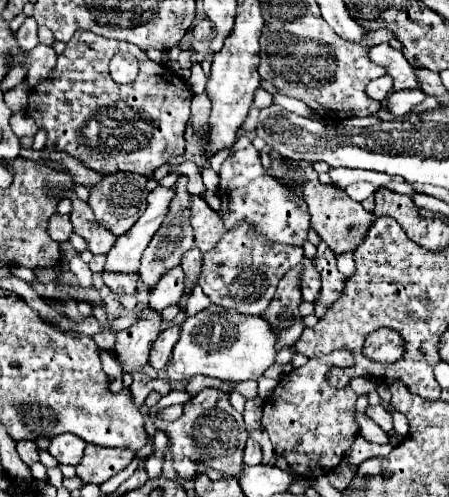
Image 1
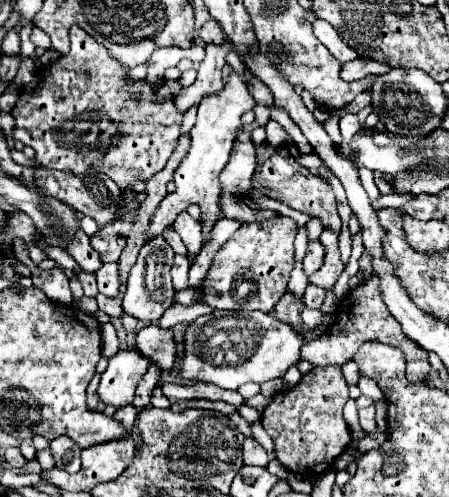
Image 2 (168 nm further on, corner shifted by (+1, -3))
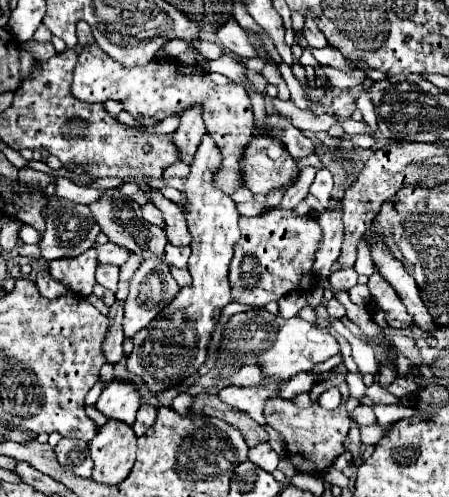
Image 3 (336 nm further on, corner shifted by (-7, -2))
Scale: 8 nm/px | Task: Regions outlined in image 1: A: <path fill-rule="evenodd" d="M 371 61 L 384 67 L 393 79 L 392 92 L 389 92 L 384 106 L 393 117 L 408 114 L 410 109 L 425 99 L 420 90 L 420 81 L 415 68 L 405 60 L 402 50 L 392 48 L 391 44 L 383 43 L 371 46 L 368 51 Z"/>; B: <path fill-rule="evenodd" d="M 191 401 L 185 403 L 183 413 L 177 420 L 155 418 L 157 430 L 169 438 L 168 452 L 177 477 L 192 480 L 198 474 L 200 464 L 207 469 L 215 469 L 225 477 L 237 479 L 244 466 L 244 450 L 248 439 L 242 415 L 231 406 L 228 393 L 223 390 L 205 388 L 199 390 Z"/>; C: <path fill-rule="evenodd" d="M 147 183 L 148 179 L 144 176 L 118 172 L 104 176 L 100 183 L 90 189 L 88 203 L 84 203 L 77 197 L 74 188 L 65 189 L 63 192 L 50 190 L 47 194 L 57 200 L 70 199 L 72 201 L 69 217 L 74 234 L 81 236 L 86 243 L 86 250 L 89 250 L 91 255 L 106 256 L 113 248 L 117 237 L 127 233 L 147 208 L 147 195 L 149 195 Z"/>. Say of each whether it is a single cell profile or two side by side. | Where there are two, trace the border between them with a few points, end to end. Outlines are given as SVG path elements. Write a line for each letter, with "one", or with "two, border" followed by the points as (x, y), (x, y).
A: two, border (392, 90), (406, 89), (419, 90)
B: one
C: two, border (88, 203), (93, 219), (116, 237)

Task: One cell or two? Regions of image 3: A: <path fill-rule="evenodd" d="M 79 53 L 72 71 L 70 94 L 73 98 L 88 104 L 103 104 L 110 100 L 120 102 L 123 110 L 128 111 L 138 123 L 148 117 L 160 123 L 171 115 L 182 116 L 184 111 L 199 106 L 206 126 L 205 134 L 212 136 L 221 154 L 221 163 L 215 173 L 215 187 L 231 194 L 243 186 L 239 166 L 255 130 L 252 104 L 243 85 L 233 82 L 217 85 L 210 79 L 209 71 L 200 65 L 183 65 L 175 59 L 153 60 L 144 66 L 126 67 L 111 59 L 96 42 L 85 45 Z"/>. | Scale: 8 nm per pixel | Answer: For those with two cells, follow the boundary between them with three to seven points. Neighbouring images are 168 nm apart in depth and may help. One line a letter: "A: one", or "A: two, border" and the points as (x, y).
A: one

